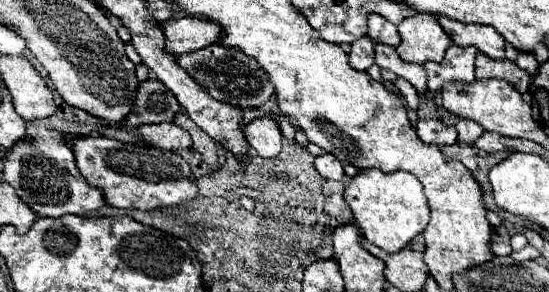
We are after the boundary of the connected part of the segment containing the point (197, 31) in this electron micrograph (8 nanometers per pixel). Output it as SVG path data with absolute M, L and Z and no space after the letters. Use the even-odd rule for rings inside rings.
M181 17L161 23L165 35L165 51L173 55L183 55L195 49L203 49L219 41L221 29L207 19L199 17Z

